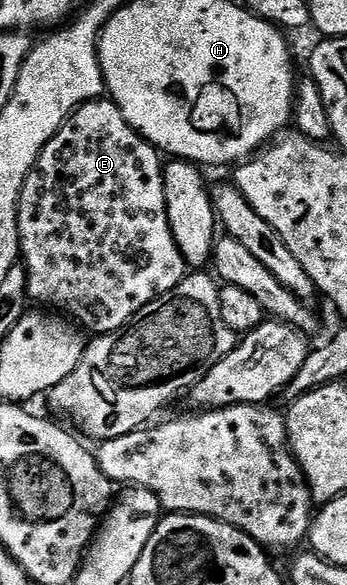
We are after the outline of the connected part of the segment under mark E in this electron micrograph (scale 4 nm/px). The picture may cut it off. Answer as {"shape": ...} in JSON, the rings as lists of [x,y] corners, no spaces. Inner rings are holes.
{"shape":[[[100,97],[89,103],[82,103],[63,122],[62,129],[43,146],[43,151],[37,157],[31,172],[27,174],[27,179],[19,194],[19,250],[21,262],[27,268],[28,300],[35,302],[36,299],[39,302],[36,304],[47,309],[54,309],[56,312],[70,317],[76,324],[82,325],[88,332],[90,332],[89,330],[95,331],[91,333],[100,336],[121,329],[138,311],[145,309],[145,305],[149,305],[149,301],[153,301],[158,295],[169,293],[169,289],[177,286],[188,274],[189,268],[183,259],[177,241],[173,241],[173,233],[169,229],[167,206],[165,205],[165,185],[163,184],[164,166],[165,163],[160,152],[156,151],[152,143],[142,139],[138,131],[132,129],[129,121],[125,121],[119,106],[111,102],[110,98]]]}

